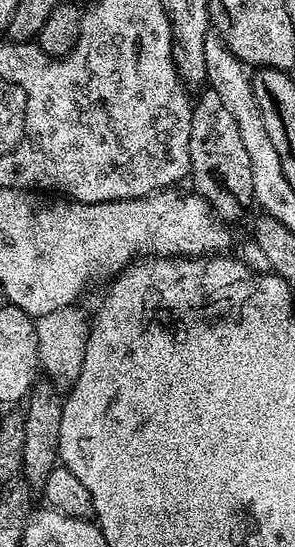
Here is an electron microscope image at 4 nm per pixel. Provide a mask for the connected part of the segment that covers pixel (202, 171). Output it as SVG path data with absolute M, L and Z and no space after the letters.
M205 90L200 97L197 95L192 106L190 162L191 187L196 195L203 196L213 212L221 217L240 216L248 207L253 207L253 171L245 143L242 142L233 114L230 114L218 94L211 90Z

